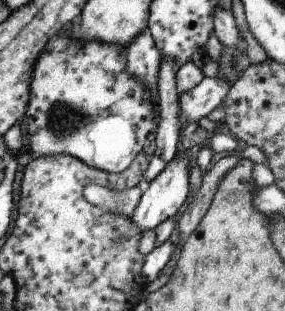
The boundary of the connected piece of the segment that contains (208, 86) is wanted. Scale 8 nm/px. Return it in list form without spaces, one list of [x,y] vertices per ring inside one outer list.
[[[202,77],[202,80],[182,94],[177,94],[178,122],[181,125],[197,123],[200,118],[222,103],[230,87],[218,77]]]

